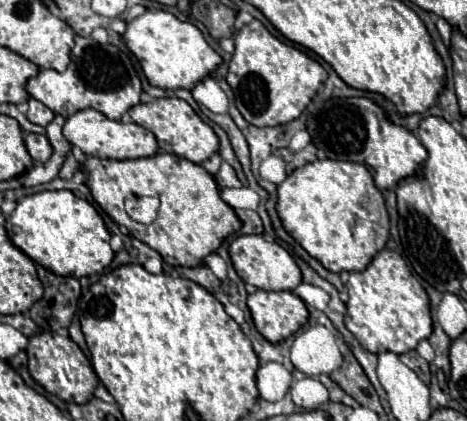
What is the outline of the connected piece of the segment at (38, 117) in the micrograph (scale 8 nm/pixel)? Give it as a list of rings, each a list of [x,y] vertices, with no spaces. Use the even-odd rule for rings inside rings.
[[[29,100],[29,112],[27,112],[27,118],[33,122],[33,124],[39,124],[39,126],[47,126],[51,120],[53,120],[53,112],[45,106],[45,104],[41,104],[39,100]]]

